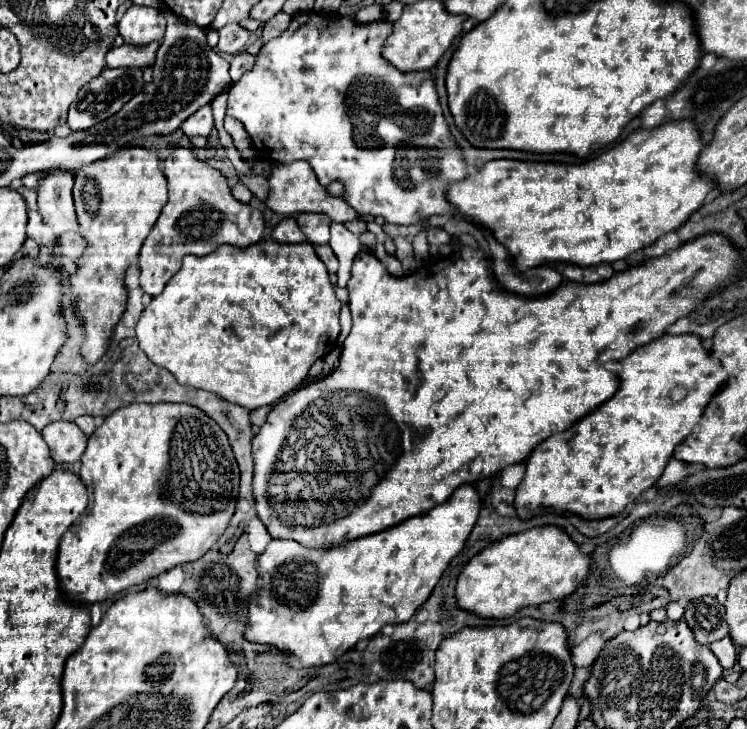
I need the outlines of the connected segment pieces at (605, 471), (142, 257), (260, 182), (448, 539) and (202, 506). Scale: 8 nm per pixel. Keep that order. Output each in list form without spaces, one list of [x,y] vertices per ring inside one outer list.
[[[665,334],[637,348],[625,360],[609,362],[607,368],[615,370],[621,378],[615,396],[585,418],[577,420],[565,432],[543,440],[527,458],[525,478],[517,486],[515,494],[515,508],[519,518],[525,518],[525,506],[531,506],[533,512],[541,510],[541,506],[553,512],[569,510],[587,520],[621,514],[627,504],[635,502],[643,490],[657,484],[677,444],[681,444],[699,424],[705,406],[727,380],[725,366],[711,356],[711,350],[707,350],[703,340],[695,334]]]
[[[173,148],[163,162],[163,172],[167,176],[169,200],[139,254],[141,288],[151,296],[163,292],[165,284],[181,268],[183,256],[205,256],[221,244],[251,246],[261,240],[265,230],[263,214],[249,204],[235,200],[229,180],[219,170],[211,168],[207,160],[199,160],[193,148]]]
[[[239,174],[239,178],[259,200],[265,200],[265,196],[269,196],[269,180],[265,176],[255,176],[255,174],[243,176],[243,174]]]
[[[463,484],[443,506],[431,508],[427,514],[413,516],[373,536],[363,536],[361,540],[347,540],[333,548],[305,548],[293,540],[271,540],[259,556],[259,576],[265,580],[265,590],[251,596],[245,638],[279,648],[293,668],[323,666],[337,660],[359,640],[379,634],[383,626],[413,618],[447,570],[451,558],[463,550],[479,512],[481,500],[477,488]]]
[[[129,404],[123,408],[117,408],[111,416],[105,418],[105,422],[89,436],[87,450],[81,458],[81,470],[79,476],[87,486],[89,492],[89,506],[85,512],[79,514],[79,518],[69,526],[65,532],[61,544],[59,544],[59,558],[57,558],[57,574],[61,578],[61,588],[67,592],[67,596],[73,602],[79,604],[93,604],[93,602],[103,602],[119,592],[129,590],[131,586],[137,586],[149,578],[155,578],[167,570],[171,570],[177,564],[193,562],[201,558],[211,546],[217,542],[217,538],[225,532],[229,526],[229,520],[235,512],[235,502],[237,502],[237,492],[239,492],[239,466],[233,456],[233,450],[229,448],[229,438],[221,430],[217,422],[213,422],[211,416],[205,416],[195,406],[189,404]]]

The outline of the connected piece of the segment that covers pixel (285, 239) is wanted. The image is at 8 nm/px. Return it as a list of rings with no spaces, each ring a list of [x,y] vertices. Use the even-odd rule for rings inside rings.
[[[289,216],[277,224],[277,228],[273,230],[273,240],[281,242],[281,244],[297,244],[297,242],[305,242],[305,236],[297,228],[297,220],[293,216]]]

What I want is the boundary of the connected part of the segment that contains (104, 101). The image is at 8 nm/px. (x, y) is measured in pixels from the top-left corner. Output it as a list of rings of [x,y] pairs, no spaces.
[[[105,68],[101,76],[93,78],[89,84],[85,84],[85,88],[81,88],[79,100],[71,104],[69,120],[67,120],[69,128],[71,130],[85,130],[85,128],[91,128],[93,124],[99,124],[101,120],[107,120],[109,116],[119,112],[121,106],[127,104],[137,92],[141,92],[143,84],[145,84],[143,72],[137,68],[117,68],[117,70]]]

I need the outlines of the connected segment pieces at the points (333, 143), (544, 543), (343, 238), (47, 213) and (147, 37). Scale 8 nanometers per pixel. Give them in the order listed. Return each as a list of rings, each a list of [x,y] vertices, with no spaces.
[[[301,12],[275,40],[263,44],[253,70],[245,72],[229,90],[227,114],[237,118],[251,136],[259,158],[277,162],[307,160],[323,186],[333,180],[345,184],[345,200],[359,214],[383,216],[391,224],[419,224],[429,216],[459,216],[447,200],[447,188],[469,176],[463,150],[445,122],[431,72],[397,72],[385,64],[381,48],[393,22],[359,24],[351,16]]]
[[[535,526],[531,530],[511,534],[479,554],[475,554],[457,580],[457,602],[467,612],[475,612],[487,618],[505,618],[515,614],[523,606],[539,606],[557,598],[565,598],[575,592],[575,588],[589,576],[589,566],[593,564],[591,554],[583,552],[581,546],[559,526]]]
[[[333,222],[331,224],[331,240],[329,240],[329,246],[333,248],[335,256],[339,258],[341,266],[339,266],[339,286],[345,286],[349,276],[351,276],[351,264],[353,264],[353,258],[361,252],[361,242],[359,242],[359,236],[355,236],[353,232],[349,232],[345,228],[345,224],[339,224],[339,222]]]
[[[51,170],[49,176],[37,186],[39,214],[55,236],[63,232],[79,232],[71,188],[73,174],[61,170]]]
[[[133,4],[119,22],[119,34],[127,44],[149,44],[153,40],[163,40],[165,14],[159,8]]]

